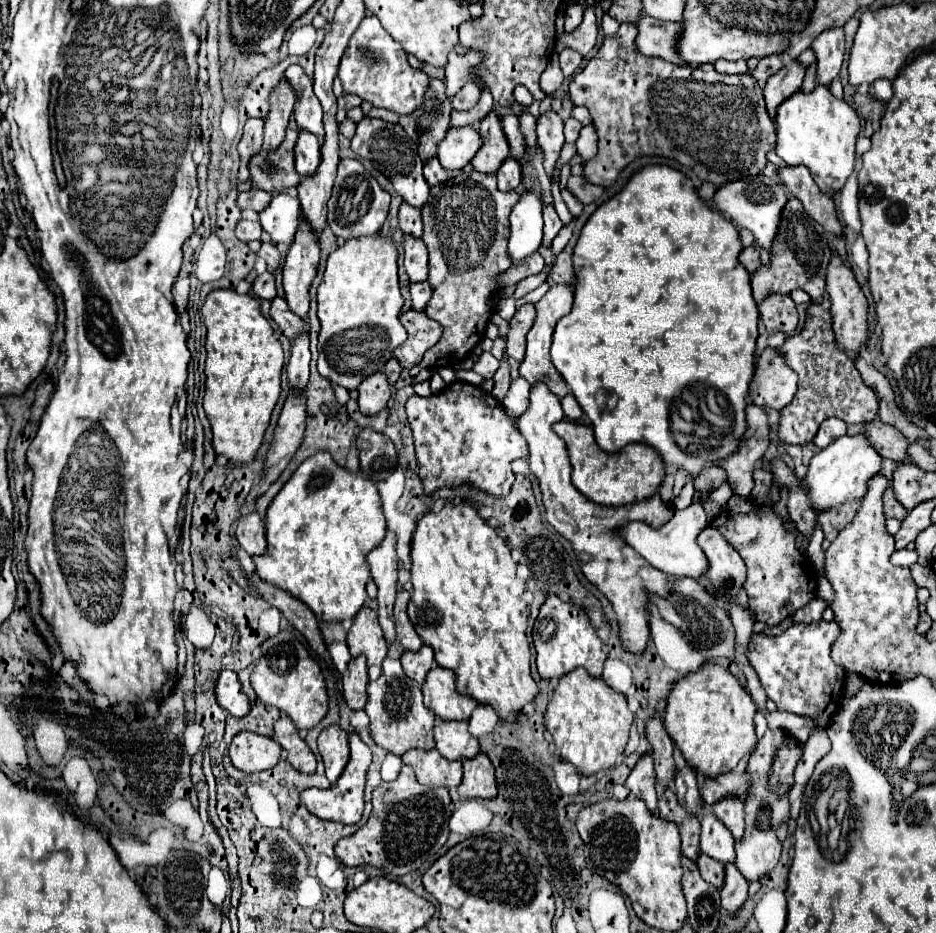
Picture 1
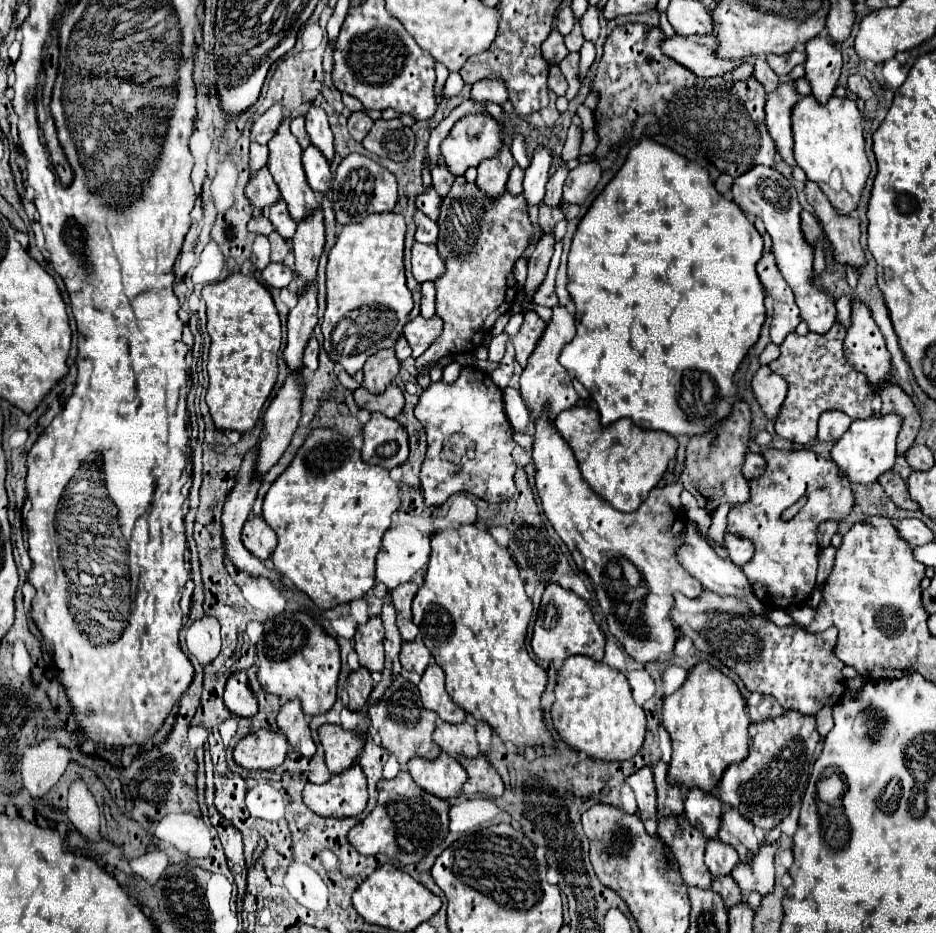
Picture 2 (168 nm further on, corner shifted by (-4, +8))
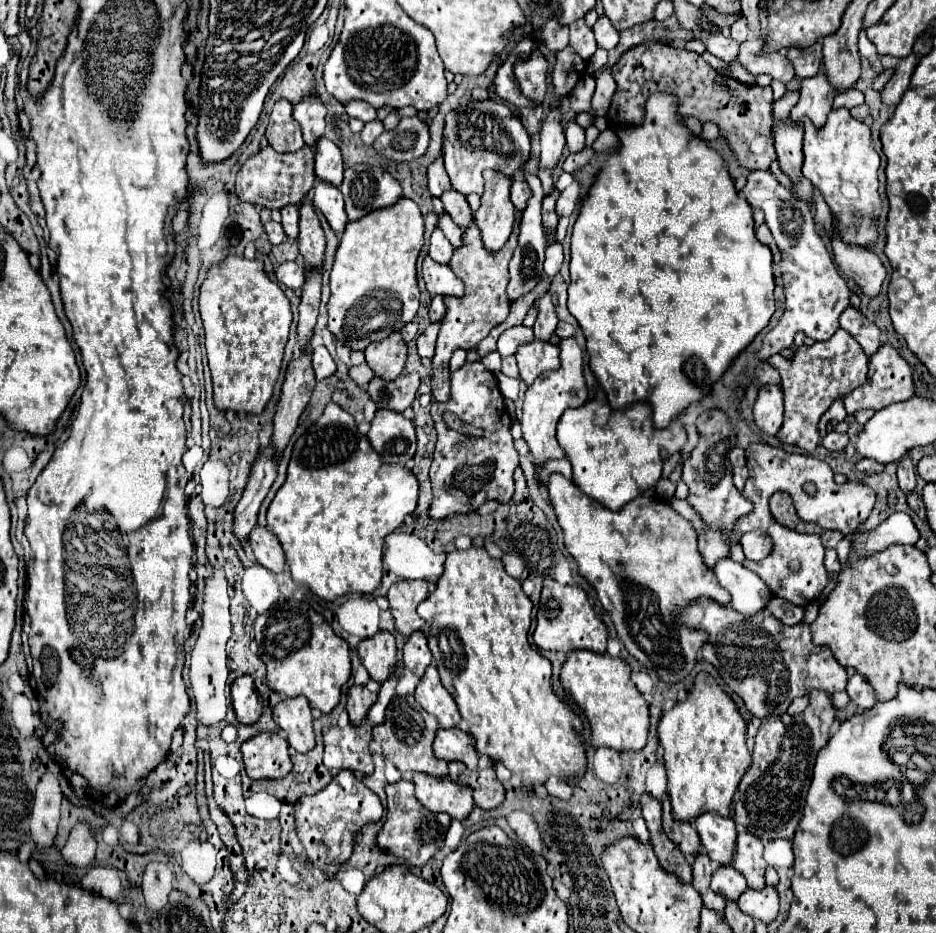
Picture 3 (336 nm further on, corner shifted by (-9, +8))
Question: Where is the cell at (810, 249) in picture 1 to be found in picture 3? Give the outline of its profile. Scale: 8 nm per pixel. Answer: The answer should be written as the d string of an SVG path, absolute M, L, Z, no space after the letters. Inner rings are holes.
M849 306L839 318L840 327L847 330L861 344L867 356L877 352L881 342L881 330L868 320L861 311Z

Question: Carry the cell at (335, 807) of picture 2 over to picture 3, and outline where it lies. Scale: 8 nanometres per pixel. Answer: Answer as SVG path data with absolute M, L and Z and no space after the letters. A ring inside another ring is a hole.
M341 770L333 780L319 792L311 796L303 796L297 804L297 836L305 846L307 858L321 872L335 874L339 868L333 864L345 862L353 852L353 836L359 832L367 822L379 820L383 814L381 800L375 792L371 792L355 774ZM331 864L331 866L329 866Z

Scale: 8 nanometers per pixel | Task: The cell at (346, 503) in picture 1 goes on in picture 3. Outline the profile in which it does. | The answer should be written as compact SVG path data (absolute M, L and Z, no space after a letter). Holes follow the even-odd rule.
M329 404L323 416L295 442L285 484L277 490L267 510L267 528L279 538L291 578L305 584L323 600L345 594L367 594L379 588L383 568L383 538L403 524L405 514L417 506L417 478L403 464L383 464L367 436L357 432L355 420L337 404Z

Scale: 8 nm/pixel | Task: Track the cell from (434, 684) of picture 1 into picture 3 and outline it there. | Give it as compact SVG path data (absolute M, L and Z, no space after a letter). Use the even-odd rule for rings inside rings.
M429 666L423 678L419 680L419 686L415 688L415 700L433 714L443 728L457 726L461 716L455 708L455 702L451 700L451 694L443 688L443 682L439 680L439 672L435 666Z

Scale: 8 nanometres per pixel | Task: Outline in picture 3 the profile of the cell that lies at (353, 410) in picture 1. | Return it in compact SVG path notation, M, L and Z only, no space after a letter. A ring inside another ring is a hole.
M401 374L399 378L385 382L381 378L373 378L367 384L367 392L377 408L387 408L393 412L403 412L411 406L419 388L419 374Z

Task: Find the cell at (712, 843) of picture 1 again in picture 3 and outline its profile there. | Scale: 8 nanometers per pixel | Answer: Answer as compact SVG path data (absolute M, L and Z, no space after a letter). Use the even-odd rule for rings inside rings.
M719 866L713 872L713 880L711 880L711 888L719 894L723 894L727 900L737 900L741 896L741 892L747 888L747 880L743 880L741 872L735 872L735 868L727 866Z

